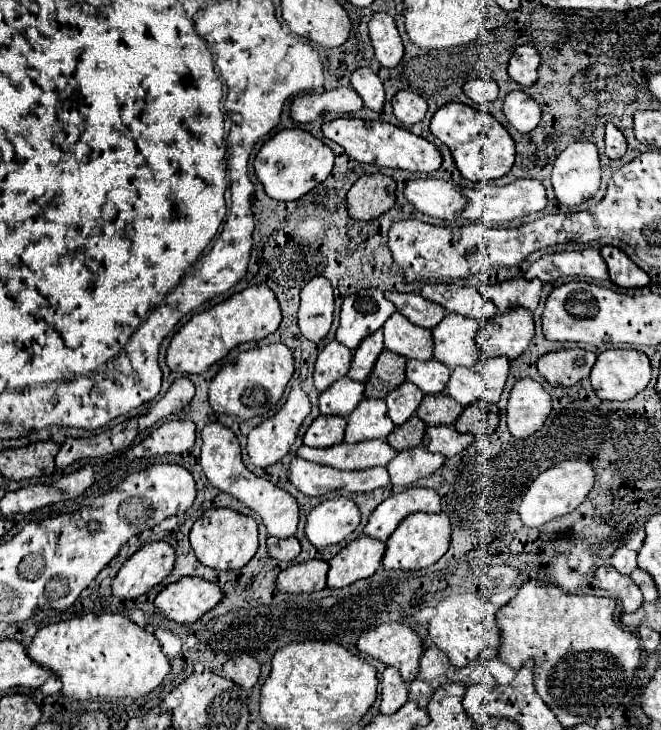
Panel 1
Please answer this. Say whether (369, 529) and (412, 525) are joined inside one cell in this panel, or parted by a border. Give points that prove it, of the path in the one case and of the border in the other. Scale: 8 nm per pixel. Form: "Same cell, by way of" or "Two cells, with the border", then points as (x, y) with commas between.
Two cells, with the border (385, 544), (387, 539), (395, 532), (395, 529), (398, 529), (398, 526), (402, 524), (405, 517), (420, 512), (430, 514), (441, 512)

